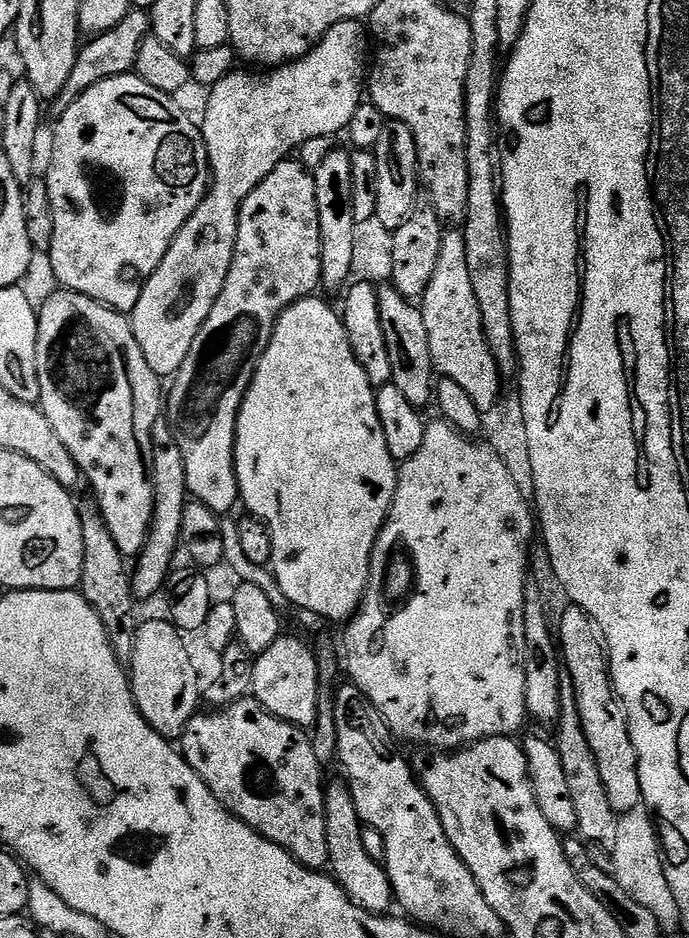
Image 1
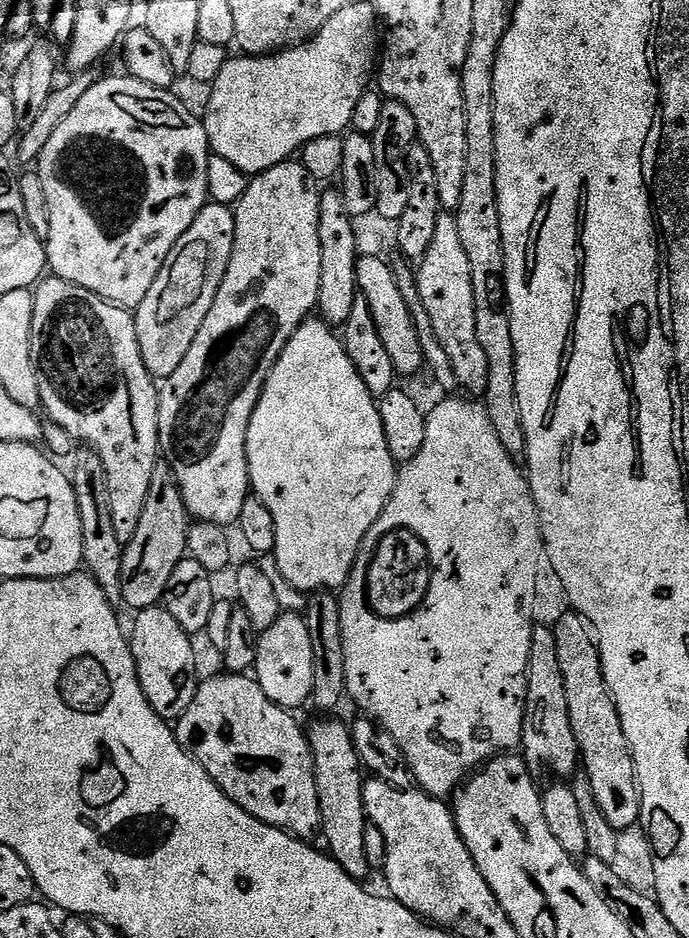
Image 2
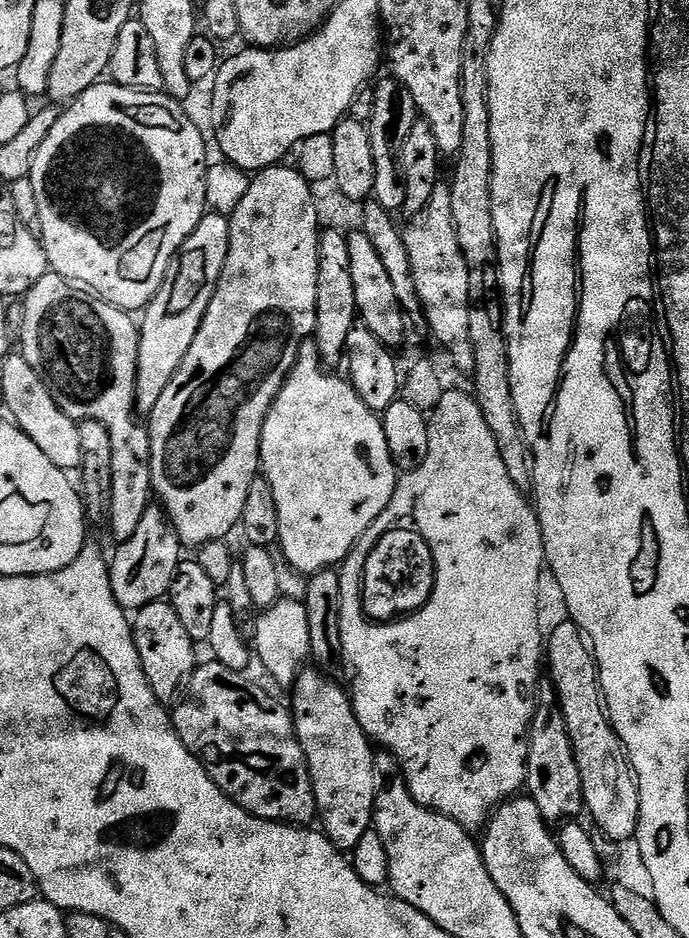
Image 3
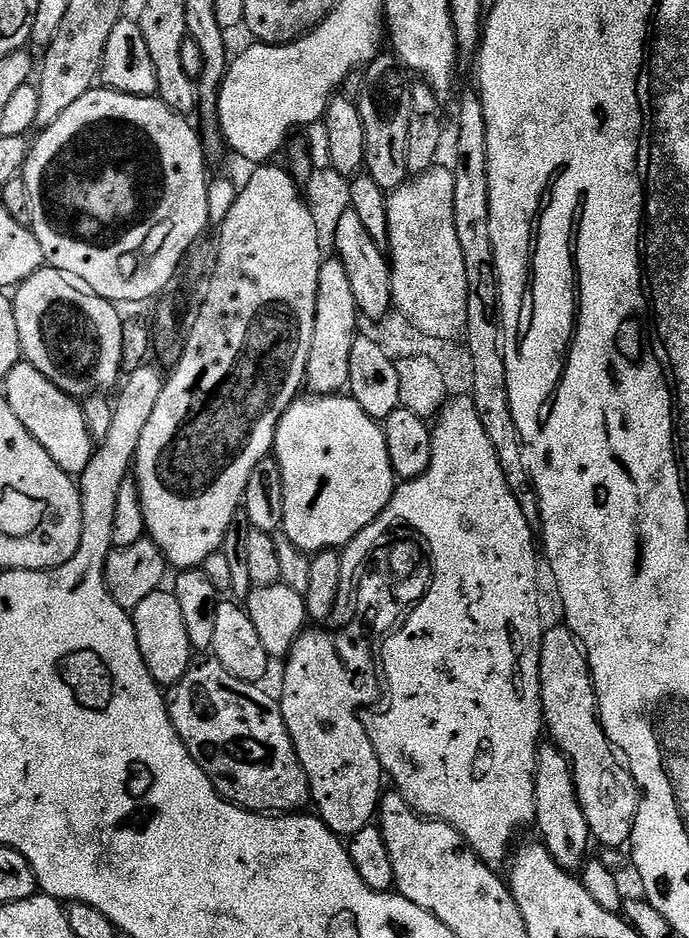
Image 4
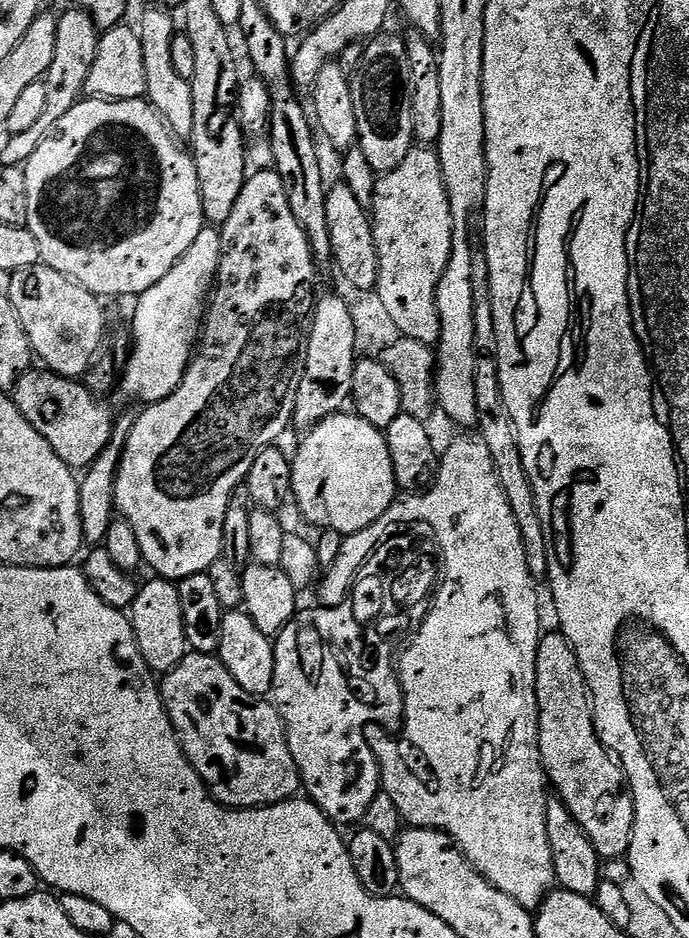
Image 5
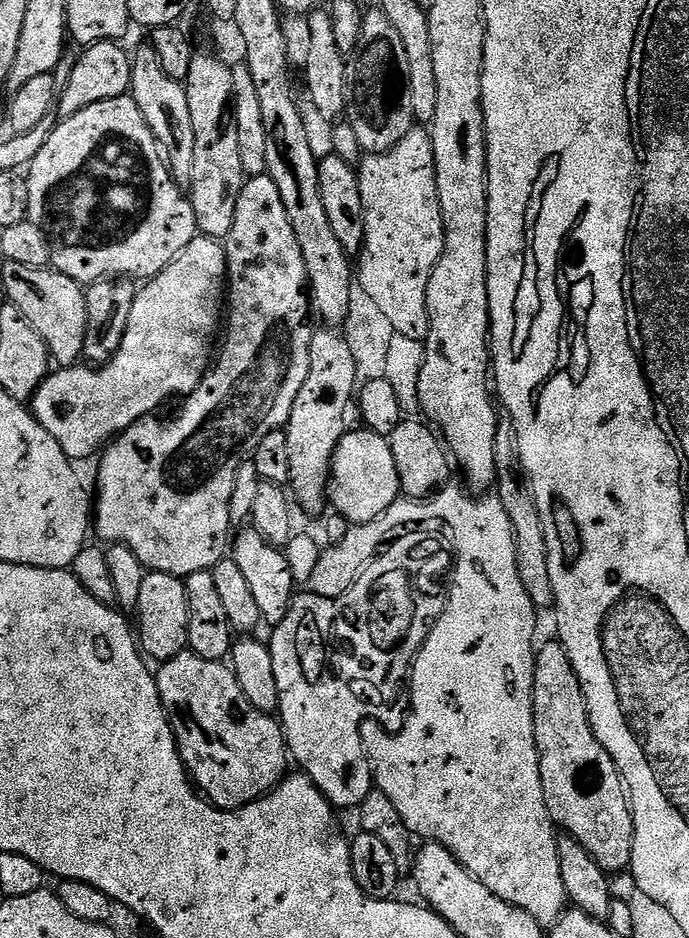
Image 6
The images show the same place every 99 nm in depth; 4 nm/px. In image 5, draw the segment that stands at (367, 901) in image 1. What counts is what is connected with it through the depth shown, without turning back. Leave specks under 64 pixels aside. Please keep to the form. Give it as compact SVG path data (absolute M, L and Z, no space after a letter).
M345 602L333 608L301 607L296 617L274 640L276 657L271 699L280 711L290 754L294 754L307 799L316 803L322 814L326 814L337 826L359 825L359 820L371 810L376 795L379 797L382 792L380 767L364 736L364 729L369 726L399 725L404 718L404 691L394 663L393 647L378 644L375 634L364 628L363 618L352 606Z

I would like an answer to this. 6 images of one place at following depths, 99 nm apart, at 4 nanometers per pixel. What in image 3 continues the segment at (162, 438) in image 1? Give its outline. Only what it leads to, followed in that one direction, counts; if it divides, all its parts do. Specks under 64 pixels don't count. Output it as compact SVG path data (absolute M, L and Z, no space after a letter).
M148 507L146 514L142 514L138 530L134 530L128 541L115 550L116 557L111 557L108 570L110 586L114 598L125 610L135 614L156 600L167 597L182 559L182 545L168 520L168 513L163 508Z

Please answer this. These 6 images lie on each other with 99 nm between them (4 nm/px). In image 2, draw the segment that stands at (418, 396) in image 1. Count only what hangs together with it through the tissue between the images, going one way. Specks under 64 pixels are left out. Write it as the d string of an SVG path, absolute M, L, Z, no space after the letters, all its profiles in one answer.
M361 255L356 262L356 286L359 295L368 304L370 314L377 327L378 338L390 353L390 362L394 362L397 377L416 376L425 367L422 346L418 342L418 330L410 318L410 308L402 299L402 292L392 274L392 264L379 256Z

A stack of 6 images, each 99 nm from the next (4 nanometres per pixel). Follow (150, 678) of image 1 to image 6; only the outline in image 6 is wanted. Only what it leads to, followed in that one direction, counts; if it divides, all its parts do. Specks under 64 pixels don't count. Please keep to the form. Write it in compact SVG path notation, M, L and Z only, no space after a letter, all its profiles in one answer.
M148 572L142 582L142 591L138 594L134 615L138 625L138 644L149 661L163 662L182 654L188 648L190 606L181 577L165 572Z

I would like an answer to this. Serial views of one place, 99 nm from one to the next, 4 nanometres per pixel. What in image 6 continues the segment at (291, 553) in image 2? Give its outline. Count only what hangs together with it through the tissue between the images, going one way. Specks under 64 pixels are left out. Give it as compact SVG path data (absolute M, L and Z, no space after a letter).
M345 431L344 437L338 442L336 452L332 455L332 478L328 481L328 500L331 507L338 514L345 516L349 525L379 520L381 514L402 496L398 466L394 466L394 454L388 445L388 437L380 436L377 432L359 431Z

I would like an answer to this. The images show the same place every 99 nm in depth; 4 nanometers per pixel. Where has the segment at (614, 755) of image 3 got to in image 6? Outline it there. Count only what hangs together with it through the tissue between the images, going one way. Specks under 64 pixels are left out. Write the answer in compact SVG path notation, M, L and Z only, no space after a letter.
M552 638L549 644L541 643L536 653L536 669L534 670L534 686L532 687L532 709L534 710L534 734L540 755L540 773L542 774L542 790L546 794L546 806L553 825L559 826L567 835L573 836L602 866L602 870L615 874L629 867L634 850L634 822L628 793L624 779L614 766L608 751L598 742L594 730L590 726L586 698L580 689L578 674L570 662L570 654L566 654L564 645L559 639Z

